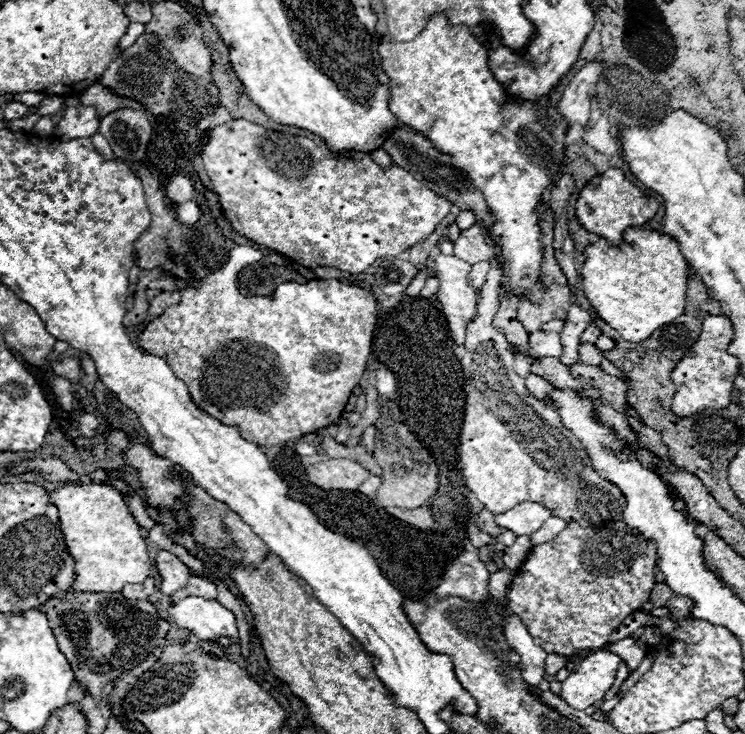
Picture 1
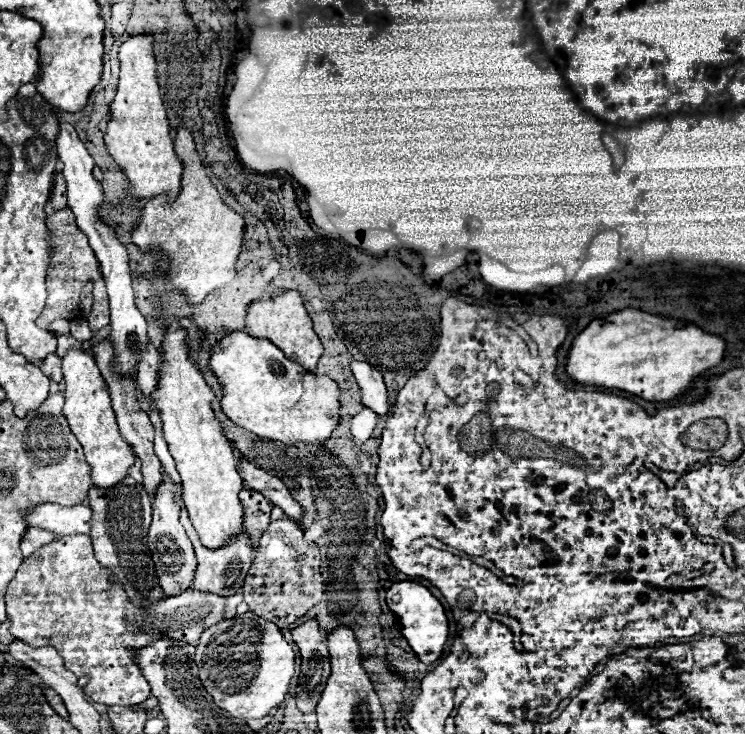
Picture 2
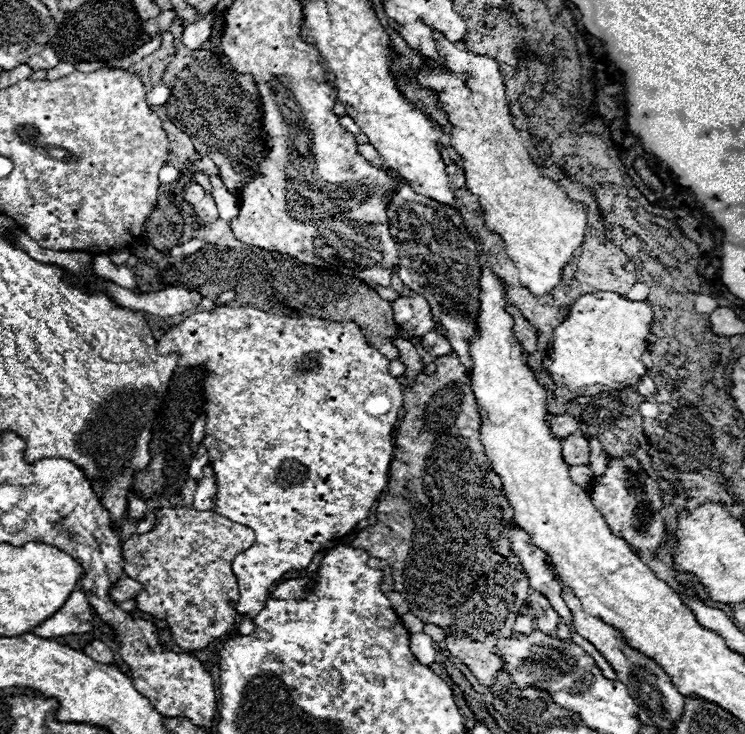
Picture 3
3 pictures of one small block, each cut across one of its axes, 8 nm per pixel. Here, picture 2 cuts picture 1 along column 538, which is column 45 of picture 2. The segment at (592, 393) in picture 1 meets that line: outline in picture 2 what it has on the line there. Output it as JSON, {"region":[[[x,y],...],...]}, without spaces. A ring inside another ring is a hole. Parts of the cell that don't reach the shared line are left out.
{"region":[[[48,354],[40,366],[40,370],[44,372],[44,376],[48,376],[52,382],[60,384],[62,382],[62,368],[60,368],[62,360],[56,354]]]}

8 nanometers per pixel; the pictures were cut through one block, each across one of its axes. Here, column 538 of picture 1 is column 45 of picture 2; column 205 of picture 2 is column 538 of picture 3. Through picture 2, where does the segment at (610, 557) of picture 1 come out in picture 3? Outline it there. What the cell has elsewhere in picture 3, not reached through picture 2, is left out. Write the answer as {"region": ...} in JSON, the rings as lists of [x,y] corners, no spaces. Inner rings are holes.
{"region":[[[532,592],[526,598],[526,604],[518,612],[518,620],[514,624],[514,632],[518,634],[530,634],[534,630],[540,630],[544,634],[556,636],[560,624],[560,616],[550,606],[548,598],[540,592]]]}

